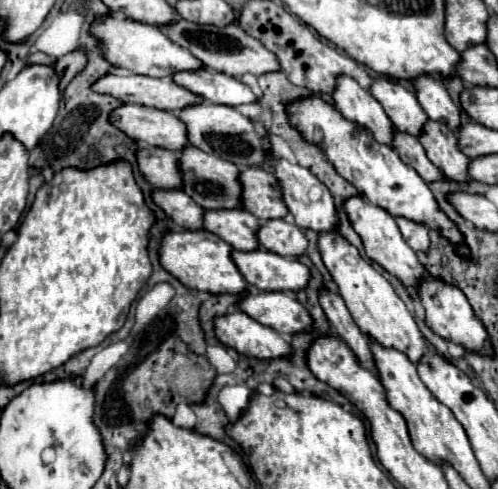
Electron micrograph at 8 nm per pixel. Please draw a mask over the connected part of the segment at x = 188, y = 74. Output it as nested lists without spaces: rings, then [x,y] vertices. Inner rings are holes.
[[[211,69],[181,71],[181,73],[175,73],[173,79],[177,85],[201,95],[205,101],[211,101],[211,103],[237,107],[243,103],[259,101],[259,97],[245,83]]]

